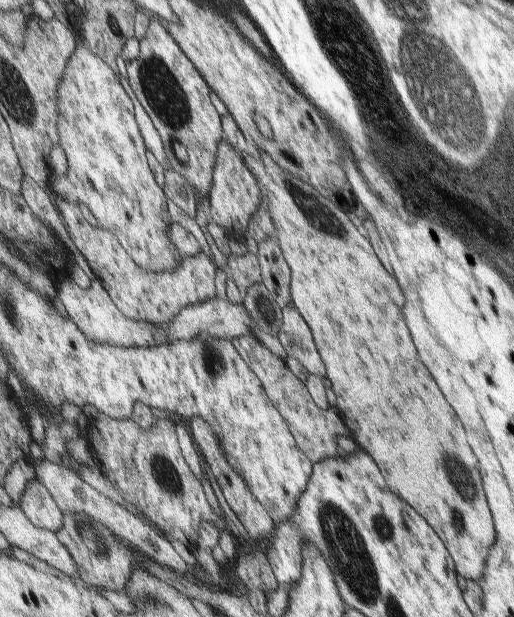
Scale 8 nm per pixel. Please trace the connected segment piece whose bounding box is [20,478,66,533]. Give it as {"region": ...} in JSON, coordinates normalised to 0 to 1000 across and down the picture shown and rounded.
{"region":[[[74,775],[54,784],[54,794],[39,814],[39,822],[70,853],[86,859],[111,864],[128,853],[121,823],[101,804],[101,796],[93,794],[89,784]]]}

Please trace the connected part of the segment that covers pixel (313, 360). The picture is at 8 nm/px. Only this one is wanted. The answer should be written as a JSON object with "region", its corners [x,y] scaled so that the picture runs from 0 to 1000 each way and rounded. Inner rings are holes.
{"region":[[[566,493],[549,502],[549,528],[541,548],[553,561],[558,577],[588,588],[601,606],[630,609],[630,590],[613,558],[611,540],[576,498]]]}

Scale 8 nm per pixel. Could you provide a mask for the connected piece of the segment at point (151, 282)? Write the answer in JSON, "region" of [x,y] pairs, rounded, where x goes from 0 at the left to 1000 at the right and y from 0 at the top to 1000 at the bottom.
{"region":[[[107,314],[107,324],[140,389],[175,425],[189,444],[187,451],[202,459],[222,489],[245,512],[261,519],[319,525],[346,512],[354,499],[422,481],[420,431],[395,407],[385,415],[358,417],[354,431],[342,434],[342,441],[280,438],[216,373],[183,365],[167,353],[158,332],[128,324],[117,314]]]}

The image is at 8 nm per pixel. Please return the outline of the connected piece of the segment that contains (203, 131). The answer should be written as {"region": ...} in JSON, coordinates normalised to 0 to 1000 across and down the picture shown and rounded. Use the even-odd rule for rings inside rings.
{"region":[[[290,32],[286,53],[272,65],[272,91],[249,100],[247,136],[265,147],[272,169],[302,198],[319,235],[329,241],[335,271],[377,305],[389,321],[405,321],[426,256],[424,227],[432,224],[428,188],[409,162],[409,143],[350,81],[346,68],[323,52],[309,32]]]}

